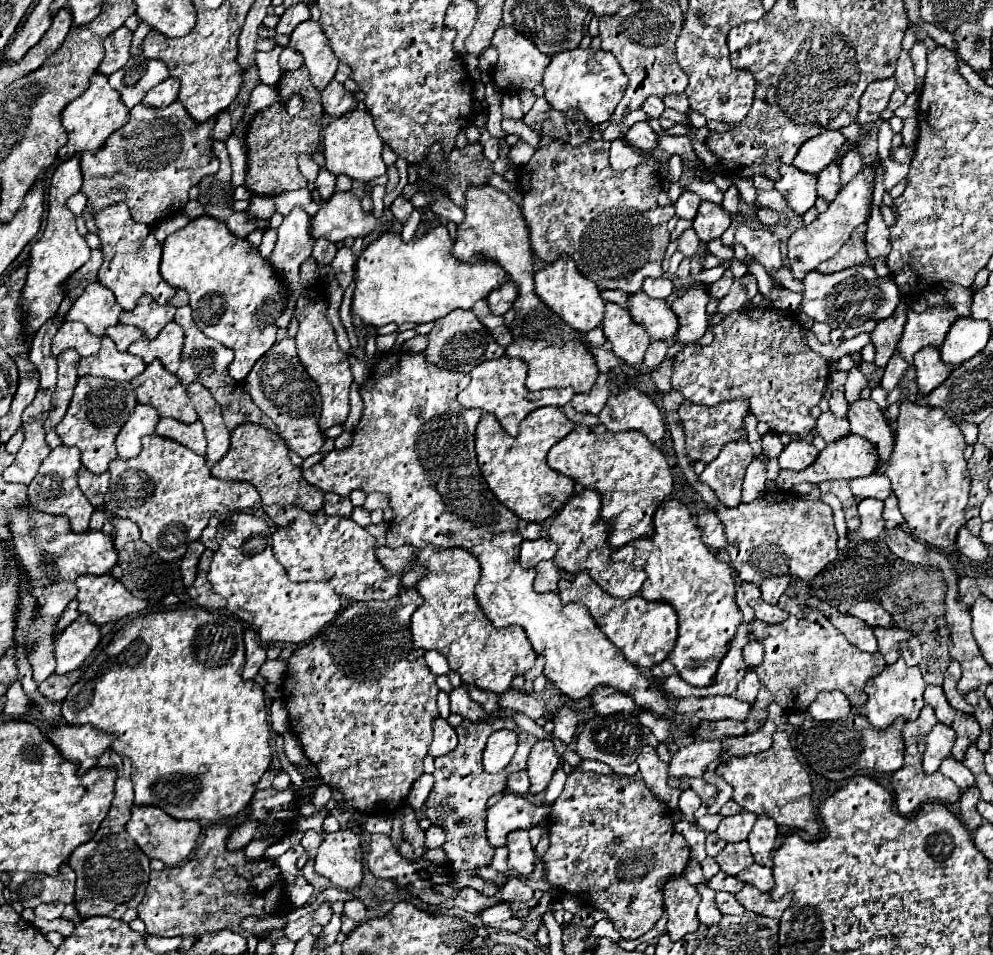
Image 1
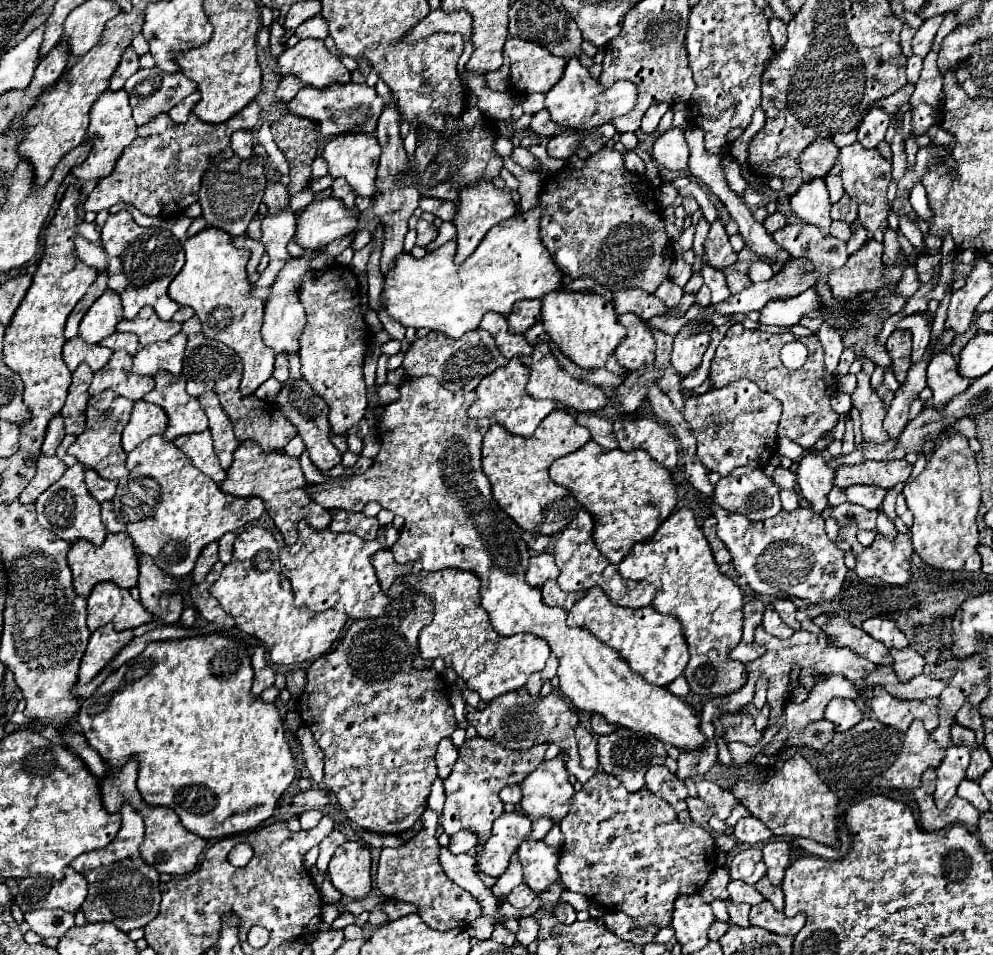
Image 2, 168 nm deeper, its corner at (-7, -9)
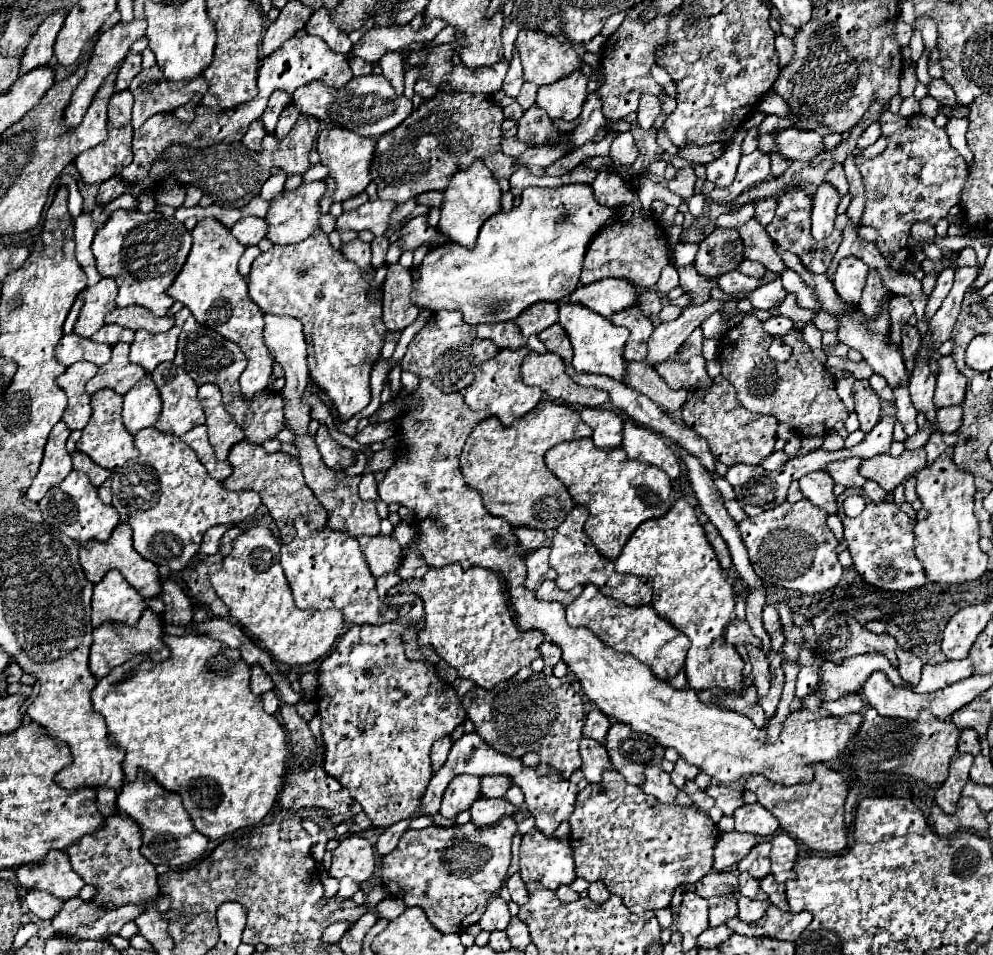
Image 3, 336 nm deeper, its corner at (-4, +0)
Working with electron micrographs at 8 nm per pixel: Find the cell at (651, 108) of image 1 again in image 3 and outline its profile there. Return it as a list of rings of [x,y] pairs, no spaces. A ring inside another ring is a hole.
[[[643,95],[643,99],[639,99],[639,109],[637,109],[637,123],[641,129],[651,129],[657,115],[661,115],[661,99],[653,97],[653,95]]]

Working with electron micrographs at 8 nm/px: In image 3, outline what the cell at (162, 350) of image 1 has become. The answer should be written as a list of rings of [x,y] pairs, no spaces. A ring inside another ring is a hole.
[[[171,327],[165,333],[153,335],[147,331],[137,331],[135,341],[131,343],[129,361],[145,367],[147,373],[153,373],[153,369],[163,361],[173,361],[175,349],[177,349],[177,337],[179,327]]]

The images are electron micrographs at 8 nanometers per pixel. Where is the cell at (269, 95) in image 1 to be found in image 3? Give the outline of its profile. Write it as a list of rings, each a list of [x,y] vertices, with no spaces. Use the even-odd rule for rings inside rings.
[[[373,73],[365,77],[353,77],[347,85],[339,89],[329,87],[321,81],[311,81],[293,93],[293,105],[303,115],[311,115],[321,123],[341,125],[357,131],[359,135],[375,137],[375,139],[397,127],[413,109],[413,103],[409,99],[395,95],[391,83],[387,83],[383,75],[373,75]]]

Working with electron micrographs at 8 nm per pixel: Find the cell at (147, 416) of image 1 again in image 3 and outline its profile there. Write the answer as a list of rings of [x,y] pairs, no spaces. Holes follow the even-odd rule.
[[[151,375],[137,383],[135,389],[125,393],[123,399],[123,425],[131,435],[135,435],[139,429],[155,427],[161,413],[161,401]]]

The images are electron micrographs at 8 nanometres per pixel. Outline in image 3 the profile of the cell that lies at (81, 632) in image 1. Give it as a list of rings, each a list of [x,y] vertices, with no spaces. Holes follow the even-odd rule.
[[[145,609],[139,623],[135,627],[127,627],[121,623],[103,623],[101,627],[93,629],[93,645],[91,645],[91,655],[89,655],[89,671],[93,673],[95,679],[101,679],[103,675],[107,675],[113,667],[125,663],[127,659],[131,659],[137,653],[149,653],[149,657],[153,661],[163,661],[169,657],[167,647],[163,647],[163,629],[161,629],[161,619],[157,613],[153,613],[151,609]]]

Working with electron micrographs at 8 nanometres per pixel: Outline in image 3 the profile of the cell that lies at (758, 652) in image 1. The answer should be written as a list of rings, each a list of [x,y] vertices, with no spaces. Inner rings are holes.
[[[733,621],[727,631],[725,631],[725,641],[733,647],[737,645],[751,645],[751,647],[759,647],[761,645],[761,639],[757,639],[751,629],[747,627],[747,623],[743,621]]]

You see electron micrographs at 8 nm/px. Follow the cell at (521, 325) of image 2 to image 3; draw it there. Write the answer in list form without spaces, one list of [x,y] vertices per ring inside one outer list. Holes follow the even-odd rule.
[[[535,303],[535,305],[527,307],[515,319],[515,323],[519,325],[519,329],[525,337],[541,333],[543,329],[557,323],[557,305],[555,303]]]

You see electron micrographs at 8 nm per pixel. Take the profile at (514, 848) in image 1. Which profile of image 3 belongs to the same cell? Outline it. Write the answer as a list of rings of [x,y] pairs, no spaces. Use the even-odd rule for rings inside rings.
[[[531,829],[521,839],[519,873],[523,883],[539,883],[551,891],[557,891],[559,885],[569,885],[577,877],[571,859],[571,843]]]

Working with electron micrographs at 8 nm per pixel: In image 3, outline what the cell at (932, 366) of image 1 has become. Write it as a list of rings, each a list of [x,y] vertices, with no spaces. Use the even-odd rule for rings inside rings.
[[[951,355],[939,357],[937,363],[939,363],[939,375],[937,375],[937,389],[935,389],[935,405],[937,407],[961,405],[967,377],[957,371]]]

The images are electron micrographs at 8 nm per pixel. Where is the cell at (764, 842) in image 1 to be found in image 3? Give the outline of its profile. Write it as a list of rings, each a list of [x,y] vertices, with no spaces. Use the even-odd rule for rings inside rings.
[[[777,833],[773,837],[773,849],[771,849],[771,873],[779,883],[785,883],[787,879],[795,879],[793,863],[797,859],[797,843],[785,835]]]

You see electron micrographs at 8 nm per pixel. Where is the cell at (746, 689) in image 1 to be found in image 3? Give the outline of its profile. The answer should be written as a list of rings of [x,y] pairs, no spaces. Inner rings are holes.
[[[758,648],[749,650],[749,659],[752,663],[753,684],[757,685],[759,697],[765,697],[768,694],[771,683],[771,674],[769,671],[769,662]]]

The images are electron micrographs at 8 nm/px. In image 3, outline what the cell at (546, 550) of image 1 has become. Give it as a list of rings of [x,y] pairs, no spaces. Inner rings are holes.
[[[541,547],[535,549],[531,553],[527,553],[525,557],[525,565],[527,565],[527,579],[525,579],[525,587],[535,591],[545,579],[555,579],[555,569],[549,565],[549,547]]]

